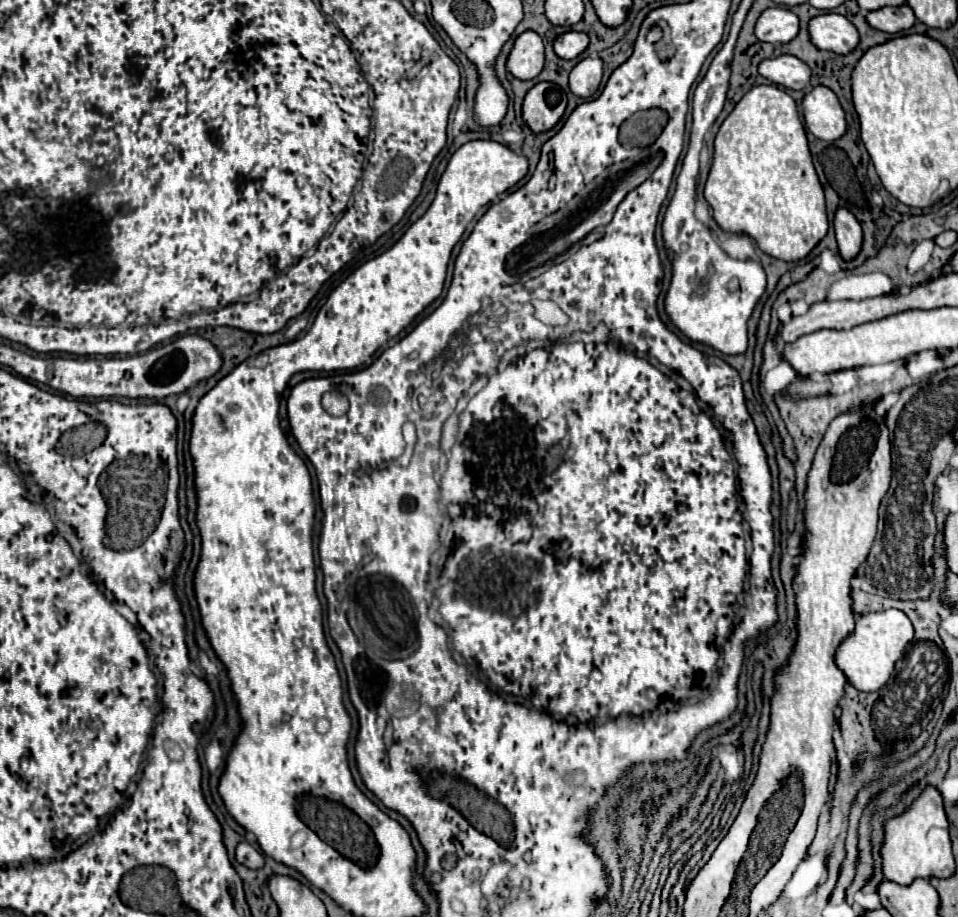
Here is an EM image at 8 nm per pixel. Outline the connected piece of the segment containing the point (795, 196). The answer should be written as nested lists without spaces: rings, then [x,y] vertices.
[[[759,85],[737,103],[715,137],[715,155],[709,179],[705,183],[705,199],[711,205],[713,217],[723,231],[747,233],[757,241],[763,253],[787,263],[805,259],[827,235],[829,221],[823,187],[815,173],[805,127],[799,119],[797,105],[791,95],[775,85]]]

